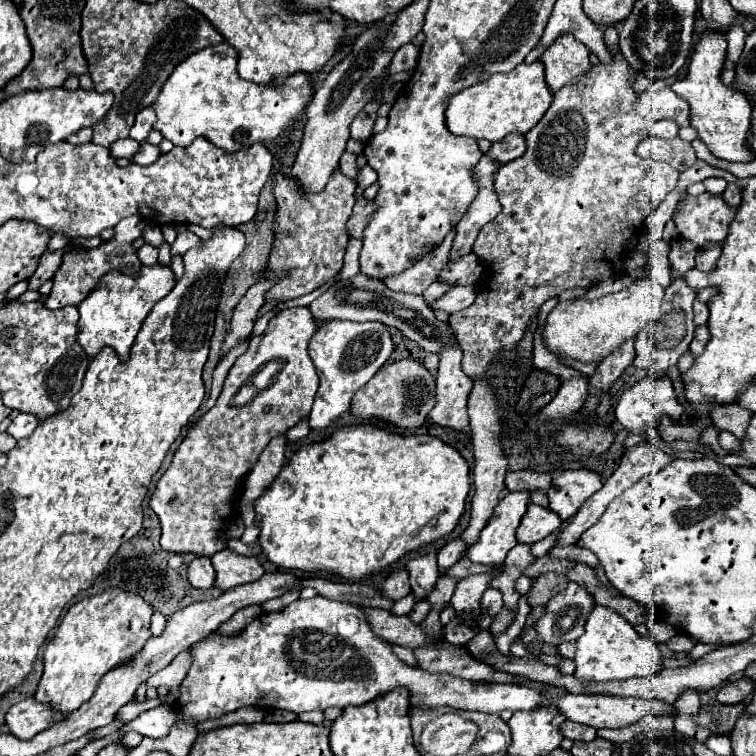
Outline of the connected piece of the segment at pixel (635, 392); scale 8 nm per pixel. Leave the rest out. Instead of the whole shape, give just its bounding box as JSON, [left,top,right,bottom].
[615,376,683,432]

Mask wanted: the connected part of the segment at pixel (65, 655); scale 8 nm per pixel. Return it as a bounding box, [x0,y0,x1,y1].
[35,588,151,716]

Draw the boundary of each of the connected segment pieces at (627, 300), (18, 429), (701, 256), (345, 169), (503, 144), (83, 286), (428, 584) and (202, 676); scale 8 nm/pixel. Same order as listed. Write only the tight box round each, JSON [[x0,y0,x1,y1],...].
[[545,278,663,362],[7,414,39,440],[697,244,721,272],[339,152,359,180],[487,134,527,162],[45,216,147,310],[407,552,439,602],[177,596,543,722]]

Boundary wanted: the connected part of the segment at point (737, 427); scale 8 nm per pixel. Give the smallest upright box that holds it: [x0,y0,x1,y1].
[711,404,751,438]

